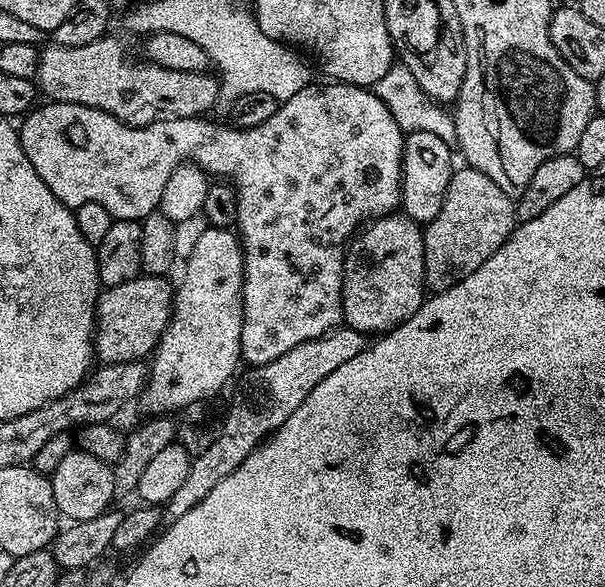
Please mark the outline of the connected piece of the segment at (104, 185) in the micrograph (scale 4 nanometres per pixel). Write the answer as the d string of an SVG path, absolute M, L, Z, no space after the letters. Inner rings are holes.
M326 81L323 87L306 87L302 85L293 92L295 94L287 103L283 102L276 113L266 116L263 123L255 127L209 123L206 119L158 119L147 127L129 127L118 120L117 114L103 111L100 107L89 107L83 103L47 102L47 107L34 111L23 123L20 123L22 146L30 156L33 165L54 190L54 194L67 207L76 209L88 201L96 201L108 208L115 219L143 220L147 215L159 210L164 187L168 185L168 177L187 161L197 165L214 177L229 181L238 192L237 234L242 245L242 359L250 365L271 363L276 357L284 357L288 349L296 349L304 341L318 339L333 331L343 322L342 317L342 278L346 272L346 252L356 234L363 225L382 218L384 215L397 212L402 201L402 148L404 132L392 117L388 105L369 86L358 86L345 81Z

